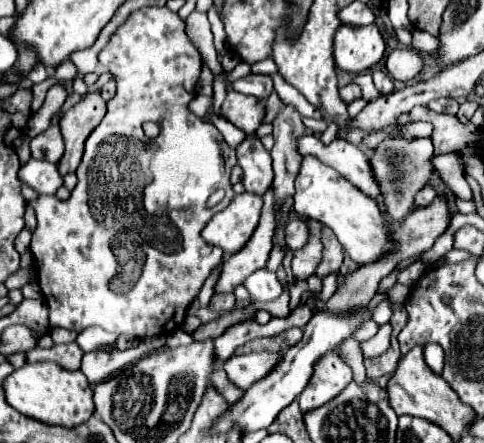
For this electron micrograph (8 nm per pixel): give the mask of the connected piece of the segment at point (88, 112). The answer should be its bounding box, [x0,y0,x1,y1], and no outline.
[58,90,106,174]

